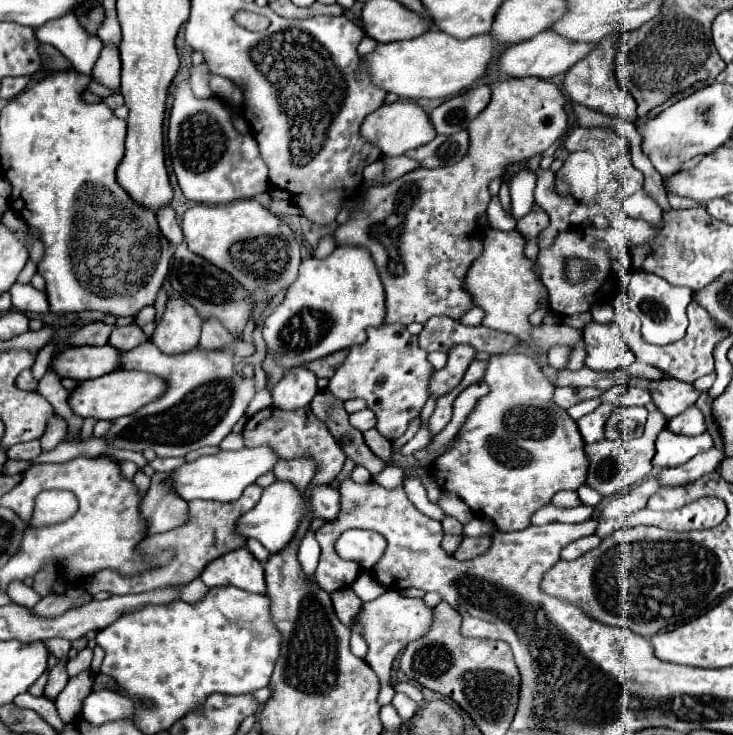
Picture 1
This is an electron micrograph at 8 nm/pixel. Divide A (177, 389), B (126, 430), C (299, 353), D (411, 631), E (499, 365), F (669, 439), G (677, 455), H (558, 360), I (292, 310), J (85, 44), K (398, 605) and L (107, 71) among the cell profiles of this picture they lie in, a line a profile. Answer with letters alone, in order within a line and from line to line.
A B
C I
D K
E
F G
H
J
L

